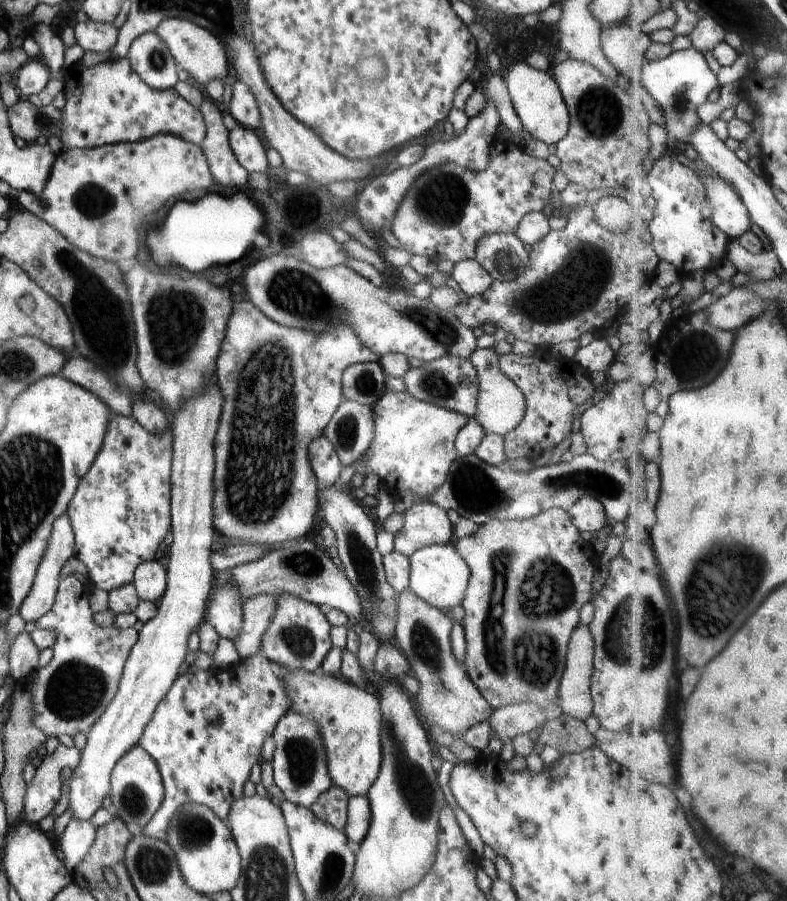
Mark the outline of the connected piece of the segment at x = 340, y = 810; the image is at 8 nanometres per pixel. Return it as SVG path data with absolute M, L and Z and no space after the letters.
M332 785L309 809L322 822L333 826L336 830L342 830L347 821L349 798L341 788Z

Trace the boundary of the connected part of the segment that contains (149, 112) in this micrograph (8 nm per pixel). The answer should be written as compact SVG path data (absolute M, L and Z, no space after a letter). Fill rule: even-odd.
M112 59L86 67L76 64L67 67L63 93L65 106L61 108L61 129L58 138L63 150L91 149L116 143L133 143L146 140L155 134L173 134L200 146L204 140L207 128L202 113L189 102L186 102L174 87L168 90L156 90L149 87L133 70L128 60Z

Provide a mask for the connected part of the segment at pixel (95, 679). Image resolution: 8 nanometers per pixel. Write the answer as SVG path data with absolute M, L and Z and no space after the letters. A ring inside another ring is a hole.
M62 575L55 603L35 621L36 629L50 629L57 636L52 660L45 667L39 667L27 682L32 695L34 724L47 737L88 735L90 727L112 702L130 649L139 637L134 627L96 626L88 602L90 595L91 588L80 583L74 575Z

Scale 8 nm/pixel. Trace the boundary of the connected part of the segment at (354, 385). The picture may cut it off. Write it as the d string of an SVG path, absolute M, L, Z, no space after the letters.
M356 363L346 367L341 380L344 398L372 408L386 392L385 376L379 363Z

